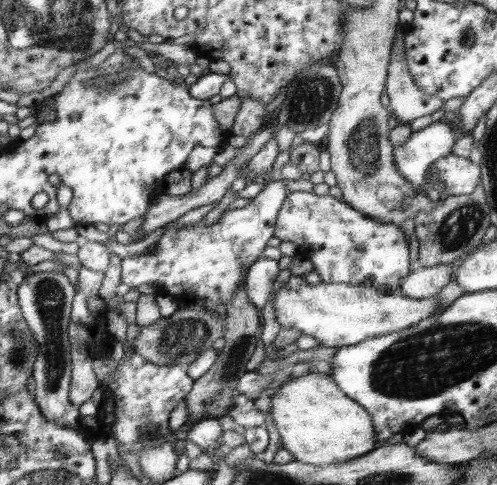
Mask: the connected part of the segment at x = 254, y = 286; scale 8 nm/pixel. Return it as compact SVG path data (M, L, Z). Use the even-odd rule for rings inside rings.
M259 259L248 269L246 292L248 292L250 303L258 310L262 310L268 302L270 291L280 273L279 261Z

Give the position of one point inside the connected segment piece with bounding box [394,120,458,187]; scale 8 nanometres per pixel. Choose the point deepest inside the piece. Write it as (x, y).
(414, 158)

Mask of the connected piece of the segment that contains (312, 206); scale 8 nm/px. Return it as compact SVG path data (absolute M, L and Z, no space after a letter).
M288 193L275 223L275 236L282 242L293 242L301 252L307 253L323 284L371 285L388 294L395 294L396 290L400 290L400 280L404 280L406 274L415 268L410 265L410 244L406 244L405 233L402 234L398 224L386 224L371 216L364 216L358 209L331 195Z

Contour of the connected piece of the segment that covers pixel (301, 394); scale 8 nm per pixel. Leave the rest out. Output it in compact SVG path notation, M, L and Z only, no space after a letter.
M309 372L280 385L271 397L272 420L283 442L296 461L324 467L360 458L377 447L377 430L371 413L349 397L333 378Z

